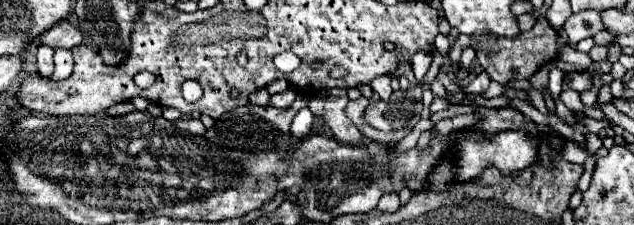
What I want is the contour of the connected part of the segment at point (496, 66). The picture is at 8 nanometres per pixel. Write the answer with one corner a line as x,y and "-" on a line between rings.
540,17
532,30
522,32
520,36
514,36
512,40
504,40
504,36
470,36
472,48
476,50
478,64
494,82
506,84
510,80
526,80
534,72
538,72
544,64
558,58
558,46
556,46
556,30
548,24
545,17

